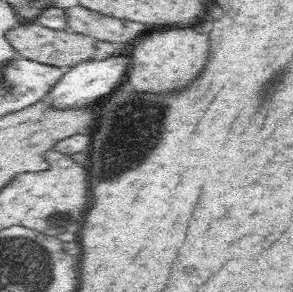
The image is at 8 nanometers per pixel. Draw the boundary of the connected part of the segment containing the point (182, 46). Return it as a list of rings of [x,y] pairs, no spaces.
[[[174,29],[164,33],[154,33],[146,41],[138,41],[134,53],[131,55],[132,65],[128,69],[125,85],[136,93],[150,95],[166,95],[166,93],[180,93],[184,91],[204,69],[208,61],[208,37],[202,33],[194,33],[192,29]]]

